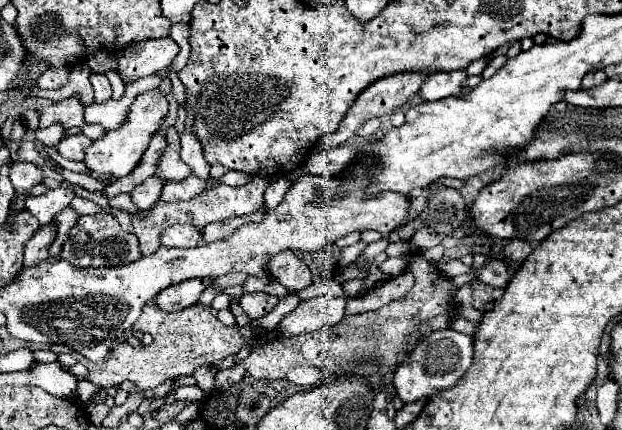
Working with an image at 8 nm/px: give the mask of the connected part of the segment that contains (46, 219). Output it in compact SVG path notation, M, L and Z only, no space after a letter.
M55 188L55 190L49 190L47 194L43 196L37 196L37 198L27 198L25 206L29 208L29 212L33 212L41 226L49 224L53 220L53 216L61 210L61 208L67 208L71 204L71 200L75 198L75 192L71 188Z

